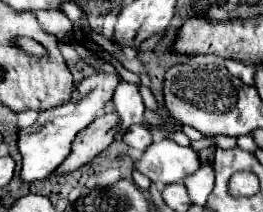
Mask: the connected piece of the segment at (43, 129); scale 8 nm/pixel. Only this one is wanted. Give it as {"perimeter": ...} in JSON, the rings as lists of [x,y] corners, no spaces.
{"perimeter":[[[110,74],[84,78],[68,104],[42,112],[32,126],[18,130],[18,150],[22,154],[22,170],[20,170],[22,184],[46,178],[70,154],[72,138],[102,112],[104,104],[112,98],[118,80],[120,76],[110,76]]]}

